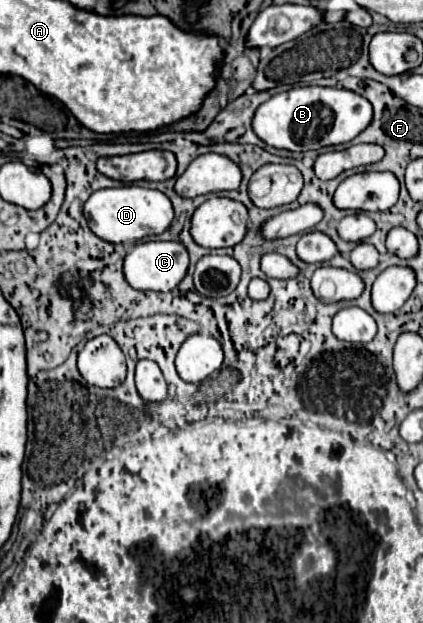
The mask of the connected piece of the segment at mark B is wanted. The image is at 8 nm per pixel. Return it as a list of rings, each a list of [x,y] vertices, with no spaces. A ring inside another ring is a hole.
[[[304,86],[280,92],[260,104],[252,128],[268,146],[292,152],[320,150],[354,140],[372,122],[372,104],[352,90]]]

